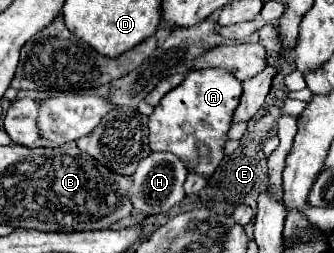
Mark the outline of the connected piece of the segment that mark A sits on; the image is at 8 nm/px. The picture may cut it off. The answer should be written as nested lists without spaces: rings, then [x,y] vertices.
[[[213,67],[191,71],[185,81],[169,91],[149,117],[149,147],[151,151],[175,153],[189,171],[211,175],[223,159],[225,133],[231,127],[233,111],[239,105],[241,83],[233,73]]]

